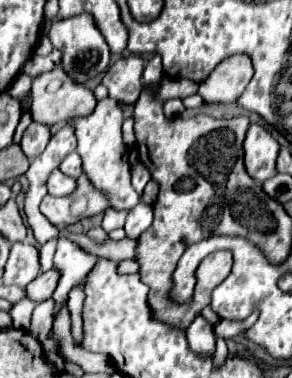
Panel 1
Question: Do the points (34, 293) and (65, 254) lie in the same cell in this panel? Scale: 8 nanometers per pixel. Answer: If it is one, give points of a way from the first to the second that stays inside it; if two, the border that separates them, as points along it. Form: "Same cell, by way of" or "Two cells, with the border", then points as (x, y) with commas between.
Two cells, with the border (53, 297), (60, 276), (58, 269), (54, 268)

